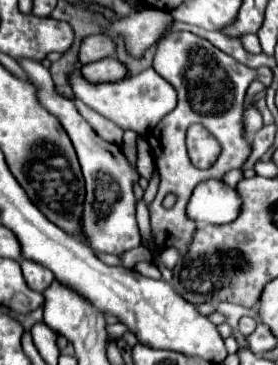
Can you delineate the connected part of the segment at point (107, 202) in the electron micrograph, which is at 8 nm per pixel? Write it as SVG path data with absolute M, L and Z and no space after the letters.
M17 59L17 61L27 71L29 81L39 89L39 99L43 107L61 121L63 129L71 137L73 147L77 151L81 171L87 181L85 183L87 195L85 195L83 213L81 213L81 223L83 223L81 233L87 239L89 247L95 253L115 253L115 255L121 255L125 251L139 247L141 235L135 219L135 193L133 193L133 185L135 181L139 181L137 169L127 159L123 159L123 151L117 143L109 143L95 133L95 129L81 117L73 101L61 97L55 91L53 79L47 75L49 69L43 67L41 61L37 59Z

